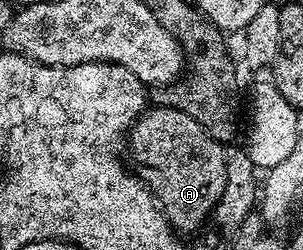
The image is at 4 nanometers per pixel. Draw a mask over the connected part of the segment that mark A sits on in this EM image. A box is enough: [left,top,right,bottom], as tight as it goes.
[125,104,227,234]

